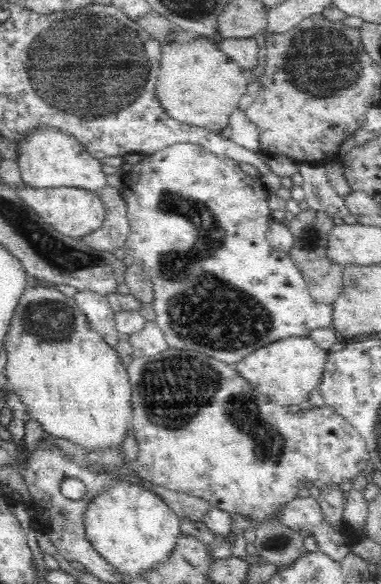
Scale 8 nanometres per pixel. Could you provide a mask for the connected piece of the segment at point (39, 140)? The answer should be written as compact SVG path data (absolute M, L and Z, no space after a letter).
M42 127L29 134L16 161L24 184L32 188L78 188L100 194L107 184L100 160L86 152L76 140L52 127Z

